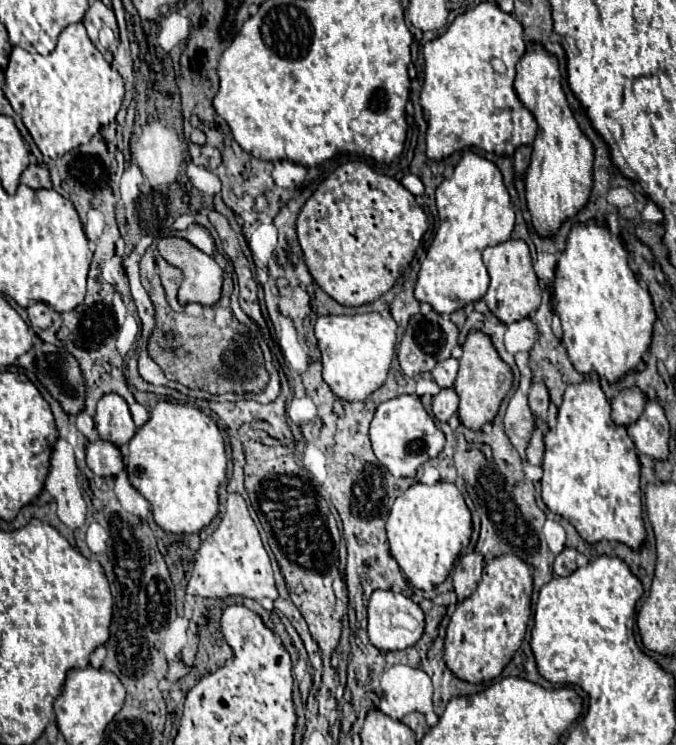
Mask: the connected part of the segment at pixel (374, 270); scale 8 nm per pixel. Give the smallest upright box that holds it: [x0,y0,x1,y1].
[297,162,427,306]

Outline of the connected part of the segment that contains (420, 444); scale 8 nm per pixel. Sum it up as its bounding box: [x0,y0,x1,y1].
[369,394,445,478]

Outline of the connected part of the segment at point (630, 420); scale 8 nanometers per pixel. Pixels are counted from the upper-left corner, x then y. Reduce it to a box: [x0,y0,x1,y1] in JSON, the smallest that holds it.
[611,388,645,426]

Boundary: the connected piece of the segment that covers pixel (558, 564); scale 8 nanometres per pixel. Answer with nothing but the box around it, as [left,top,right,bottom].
[553,548,577,576]

